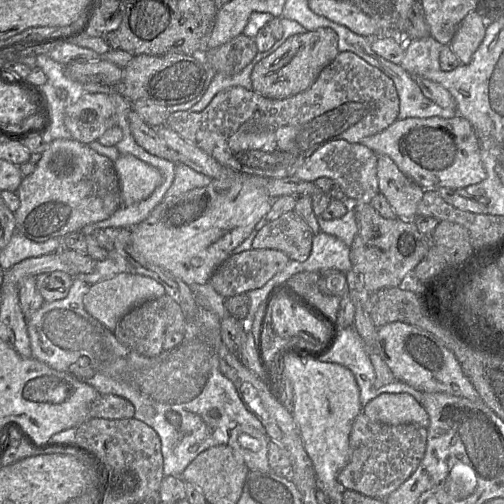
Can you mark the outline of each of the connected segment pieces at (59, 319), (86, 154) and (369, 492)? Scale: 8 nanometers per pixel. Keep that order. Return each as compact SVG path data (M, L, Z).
M74 278L69 293L65 298L49 303L44 302L42 307L38 309L35 313L33 313L29 319L26 320L28 335L30 338L32 357L39 360L40 362L45 363L52 369L68 373L74 376L76 379L89 384L90 386L94 387L99 394L116 395L128 400L134 407L133 418L151 427L160 438L161 452L163 456L164 477L180 477L185 468L198 454L213 446L227 445L230 431L238 425L247 425L259 430L260 432L266 432L259 419L244 405L237 393L234 384L228 378L226 378L219 369L218 351L220 345L223 344L223 342L221 340L220 335L221 319L215 313L206 309L202 309L199 306L198 318L196 320L186 321L185 330L183 333L184 338L177 347L169 351L163 351L157 356L144 356L119 342L112 331L108 330L102 323L100 323L97 319L95 319L86 311L83 304L83 297L89 291L90 286L91 285L87 284L86 282Z
M73 138L51 140L34 172L23 178L17 194L20 206L14 212L16 231L39 243L105 220L122 205L114 162Z
M363 412L354 419L349 435L350 459L338 473L338 482L363 495L385 499L421 463L427 443L427 428L417 424L389 425L371 421Z

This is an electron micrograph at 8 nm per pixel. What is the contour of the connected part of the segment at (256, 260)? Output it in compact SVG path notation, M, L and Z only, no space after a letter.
M251 249L230 255L214 272L209 282L224 298L264 286L282 271L290 259L274 249Z

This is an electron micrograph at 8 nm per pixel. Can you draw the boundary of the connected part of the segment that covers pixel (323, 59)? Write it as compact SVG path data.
M323 27L292 35L254 66L251 73L253 90L272 99L294 96L307 90L338 54L338 35L332 28Z

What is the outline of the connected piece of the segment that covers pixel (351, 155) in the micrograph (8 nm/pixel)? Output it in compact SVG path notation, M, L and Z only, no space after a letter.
M333 140L316 150L290 178L314 183L321 177L336 181L350 203L370 203L379 193L377 154L361 143Z

